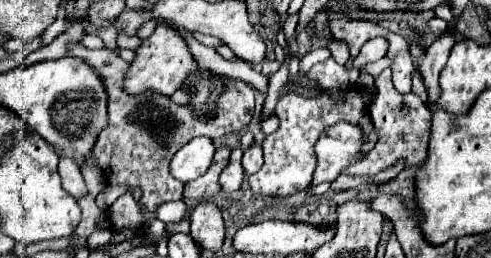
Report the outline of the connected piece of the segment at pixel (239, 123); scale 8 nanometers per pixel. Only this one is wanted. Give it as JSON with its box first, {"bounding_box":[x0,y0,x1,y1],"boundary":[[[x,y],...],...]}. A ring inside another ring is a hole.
{"bounding_box":[68,47,254,231],"boundary":[[[76,47],[72,49],[72,53],[68,55],[76,55],[76,57],[82,57],[86,59],[90,65],[94,65],[94,69],[100,73],[100,77],[104,77],[104,85],[108,85],[108,127],[100,133],[96,145],[94,145],[94,151],[92,151],[92,157],[88,159],[88,163],[96,163],[98,169],[102,171],[104,175],[104,181],[106,185],[124,185],[126,187],[126,193],[120,195],[110,207],[108,207],[108,219],[110,219],[110,225],[114,231],[118,229],[142,229],[150,219],[156,217],[156,211],[160,205],[168,203],[168,201],[178,201],[182,199],[182,189],[184,189],[184,183],[174,179],[172,173],[170,173],[170,161],[174,157],[174,153],[184,145],[188,143],[190,139],[194,137],[210,137],[210,139],[218,139],[218,137],[224,137],[228,133],[238,133],[240,129],[246,129],[248,123],[252,121],[252,115],[254,115],[254,89],[240,81],[240,79],[230,79],[230,77],[224,77],[222,83],[224,83],[224,93],[222,97],[218,99],[218,103],[214,105],[212,111],[196,111],[192,105],[178,105],[174,103],[170,97],[166,95],[160,95],[156,91],[144,91],[144,93],[138,93],[138,95],[130,95],[124,91],[124,77],[130,69],[130,63],[128,61],[122,61],[122,57],[112,51],[112,49],[102,49],[102,51],[88,51],[86,47]],[[132,187],[140,187],[142,191],[142,197],[140,197],[140,203],[134,199],[132,195]]]}

